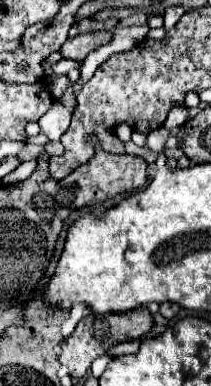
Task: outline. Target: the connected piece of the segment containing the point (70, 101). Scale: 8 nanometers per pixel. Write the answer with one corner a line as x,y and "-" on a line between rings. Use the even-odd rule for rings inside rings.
73,82
67,84
67,90
65,90
65,94
59,98
59,102
61,102
69,112
73,112
73,110
77,108
77,96
73,94

